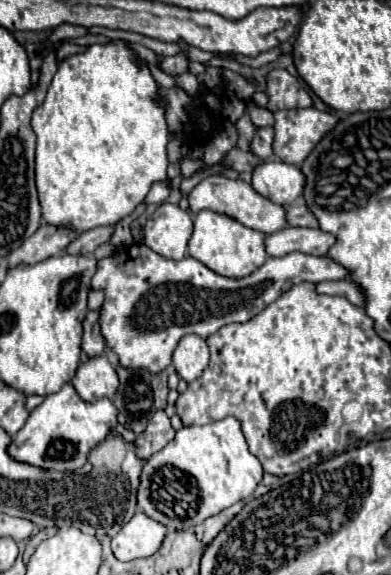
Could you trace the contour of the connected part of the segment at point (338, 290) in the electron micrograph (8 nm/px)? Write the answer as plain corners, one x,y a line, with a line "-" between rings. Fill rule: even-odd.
327,280
327,282
319,282
315,286
315,292
327,294
327,296
343,296
343,298
351,300
357,306
363,306
363,302
365,302
363,292
359,290
359,286
353,284
353,282
349,282
349,280

